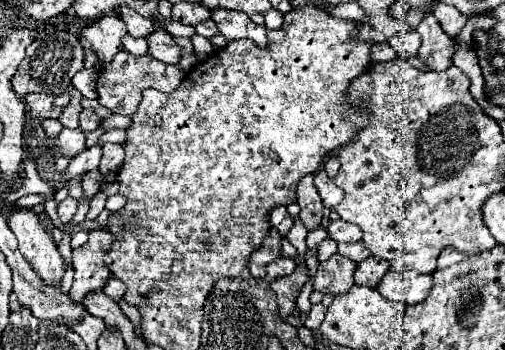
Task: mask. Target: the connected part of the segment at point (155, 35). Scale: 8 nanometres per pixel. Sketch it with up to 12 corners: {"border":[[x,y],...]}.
{"border":[[157,27],[147,35],[149,55],[167,65],[181,59],[181,47]]}

